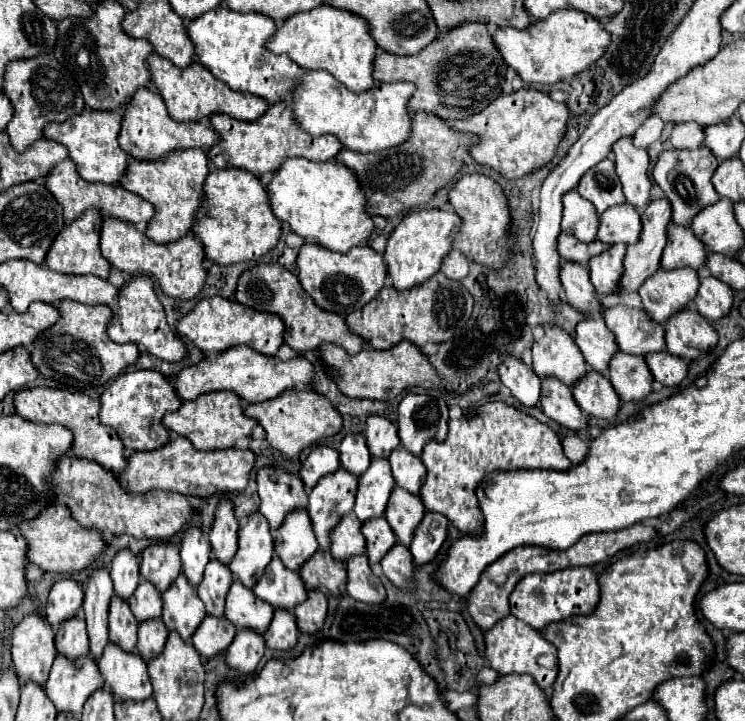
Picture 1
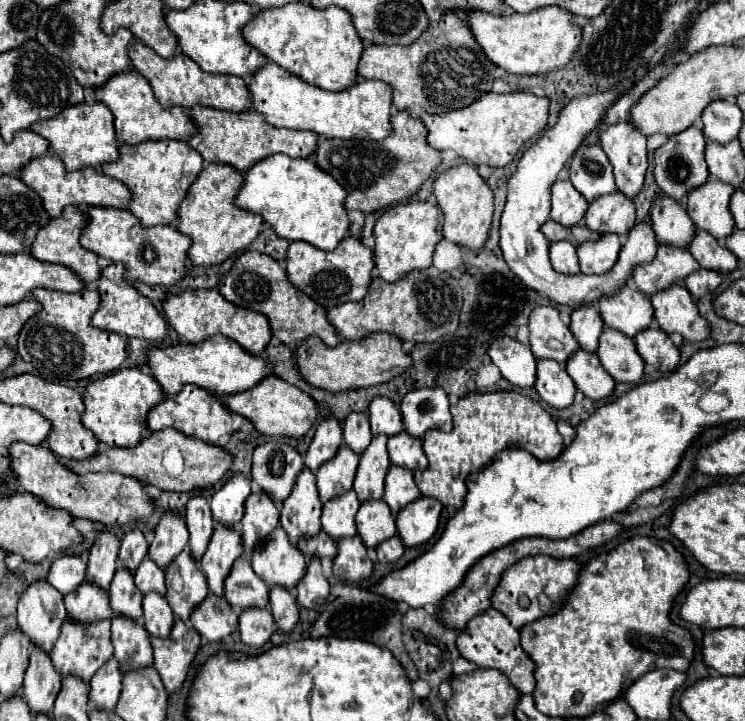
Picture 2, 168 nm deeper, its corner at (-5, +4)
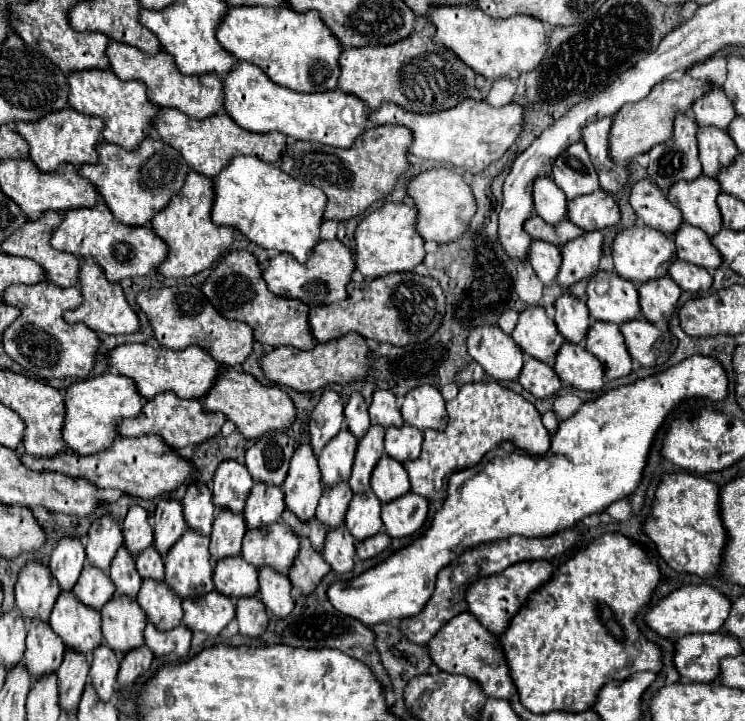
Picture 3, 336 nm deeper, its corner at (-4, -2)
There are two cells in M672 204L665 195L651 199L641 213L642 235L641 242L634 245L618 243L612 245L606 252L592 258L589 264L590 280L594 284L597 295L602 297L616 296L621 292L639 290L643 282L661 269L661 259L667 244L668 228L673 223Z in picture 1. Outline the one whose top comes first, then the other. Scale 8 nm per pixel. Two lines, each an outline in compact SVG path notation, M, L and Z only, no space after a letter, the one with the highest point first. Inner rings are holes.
M663 194L661 197L651 199L646 209L642 211L641 219L643 227L641 242L637 242L634 245L627 245L625 277L622 277L621 280L622 293L638 291L646 279L661 269L662 253L666 249L668 228L673 223L672 216L672 204L670 204L669 200Z
M618 243L590 260L590 280L597 295L607 297L621 293L621 280L625 277L626 252L627 245Z

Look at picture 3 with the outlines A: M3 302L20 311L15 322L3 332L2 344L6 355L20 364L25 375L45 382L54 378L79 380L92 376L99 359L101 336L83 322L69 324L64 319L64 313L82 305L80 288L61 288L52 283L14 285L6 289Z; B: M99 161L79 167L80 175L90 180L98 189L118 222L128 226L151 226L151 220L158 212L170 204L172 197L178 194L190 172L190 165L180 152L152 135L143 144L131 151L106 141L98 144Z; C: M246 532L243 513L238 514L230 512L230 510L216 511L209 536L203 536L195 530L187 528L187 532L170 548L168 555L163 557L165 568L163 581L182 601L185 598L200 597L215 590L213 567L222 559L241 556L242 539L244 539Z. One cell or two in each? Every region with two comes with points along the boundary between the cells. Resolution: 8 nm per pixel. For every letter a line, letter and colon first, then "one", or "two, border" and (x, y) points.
A: one
B: one
C: two, border (209, 536), (209, 561), (213, 566)

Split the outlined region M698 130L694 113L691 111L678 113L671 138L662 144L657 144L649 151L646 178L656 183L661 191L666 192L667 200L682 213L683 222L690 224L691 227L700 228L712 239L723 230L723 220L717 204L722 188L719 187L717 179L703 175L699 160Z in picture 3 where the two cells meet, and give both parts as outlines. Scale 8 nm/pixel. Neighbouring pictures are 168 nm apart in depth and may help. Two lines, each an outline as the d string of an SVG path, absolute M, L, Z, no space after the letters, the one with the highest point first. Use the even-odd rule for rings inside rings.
M678 113L675 117L674 131L668 141L657 144L649 151L649 164L647 167L647 179L656 183L661 191L667 192L671 185L680 180L692 181L703 175L701 162L699 160L698 130L694 113Z
M700 175L696 180L680 180L666 192L667 200L678 208L683 222L700 228L712 239L723 230L721 212L717 204L722 188L717 179Z

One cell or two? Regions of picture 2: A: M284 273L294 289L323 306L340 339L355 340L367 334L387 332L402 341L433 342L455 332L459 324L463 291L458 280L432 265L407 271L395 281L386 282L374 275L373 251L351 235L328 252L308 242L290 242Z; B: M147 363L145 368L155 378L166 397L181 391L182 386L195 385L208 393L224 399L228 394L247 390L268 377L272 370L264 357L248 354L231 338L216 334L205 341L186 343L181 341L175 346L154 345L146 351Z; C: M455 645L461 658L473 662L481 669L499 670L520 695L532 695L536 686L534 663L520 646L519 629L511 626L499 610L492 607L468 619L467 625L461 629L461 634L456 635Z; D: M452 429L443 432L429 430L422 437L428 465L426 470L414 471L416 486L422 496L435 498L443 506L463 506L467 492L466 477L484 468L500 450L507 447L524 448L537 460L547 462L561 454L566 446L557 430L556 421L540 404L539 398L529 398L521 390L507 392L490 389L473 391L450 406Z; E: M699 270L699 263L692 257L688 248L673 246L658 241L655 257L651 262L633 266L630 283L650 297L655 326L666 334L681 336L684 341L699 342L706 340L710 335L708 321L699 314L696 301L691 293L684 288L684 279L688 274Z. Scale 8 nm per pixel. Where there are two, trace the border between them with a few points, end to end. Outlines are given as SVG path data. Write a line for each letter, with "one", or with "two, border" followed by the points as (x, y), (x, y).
A: two, border (373, 274), (368, 289), (360, 300), (344, 301), (326, 310)
B: one
C: one
D: one
E: two, border (683, 285), (671, 284), (664, 289), (655, 291), (649, 296)

